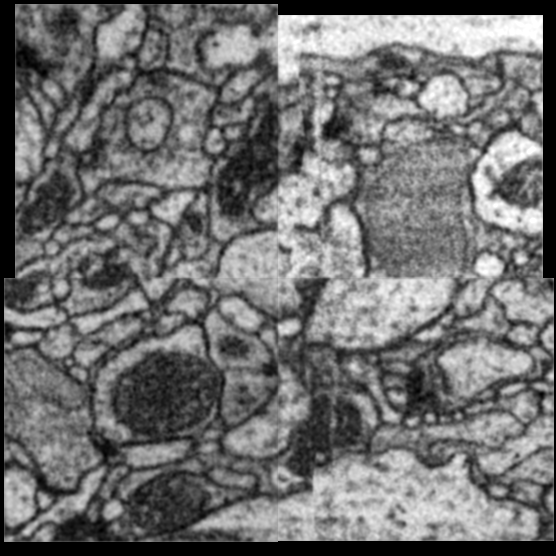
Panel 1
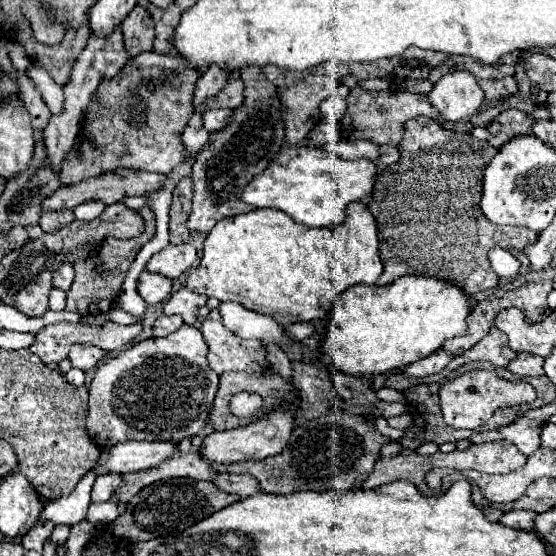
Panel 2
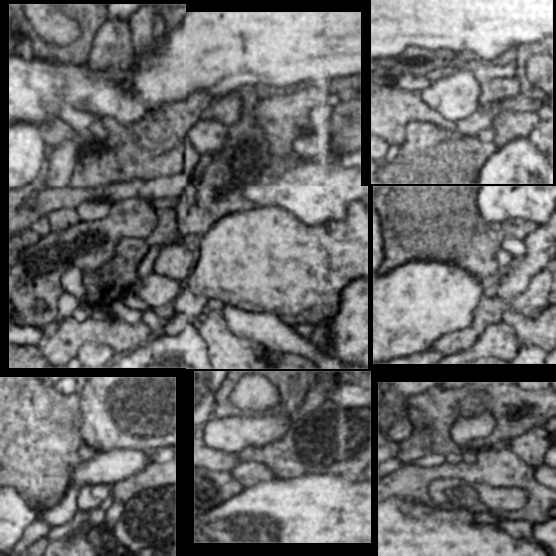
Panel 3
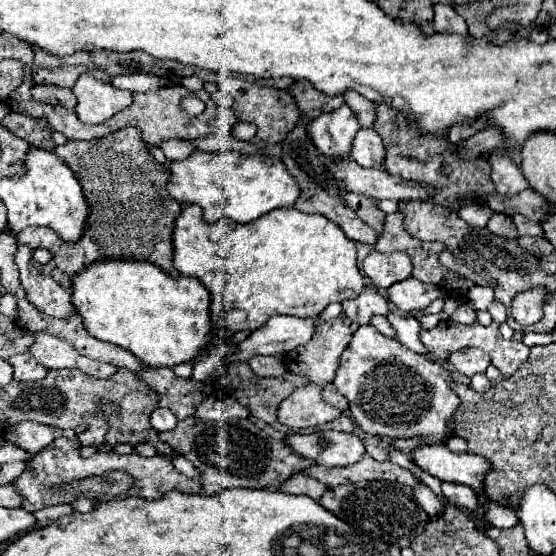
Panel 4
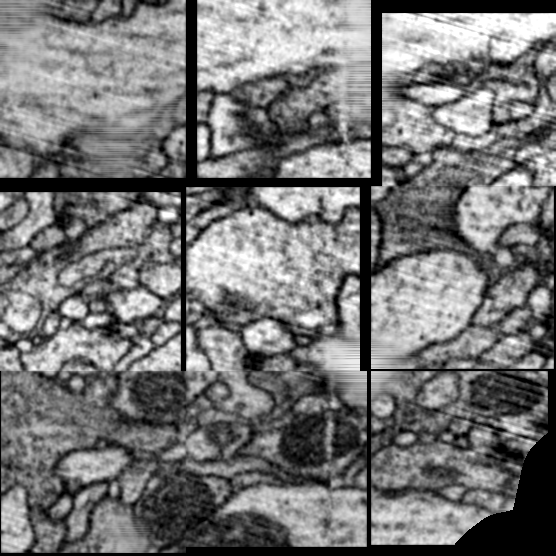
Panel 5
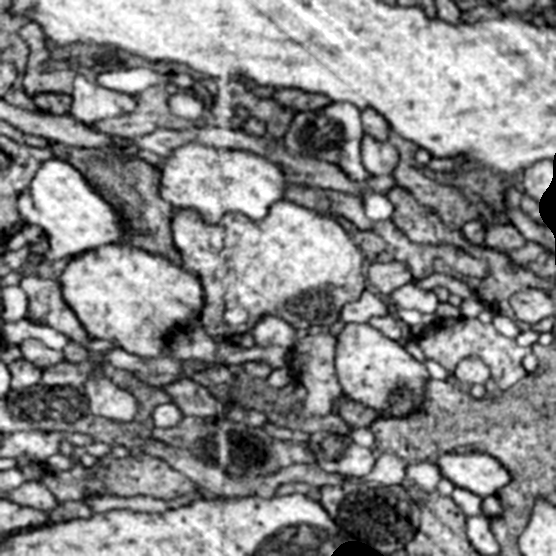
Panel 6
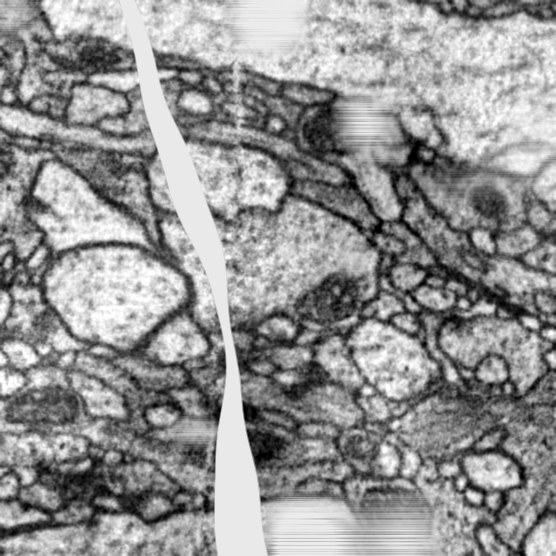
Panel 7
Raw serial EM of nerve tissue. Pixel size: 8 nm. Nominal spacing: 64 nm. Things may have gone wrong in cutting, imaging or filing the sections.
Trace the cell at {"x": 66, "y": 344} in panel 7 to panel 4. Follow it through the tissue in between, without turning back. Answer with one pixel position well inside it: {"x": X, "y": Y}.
{"x": 39, "y": 289}

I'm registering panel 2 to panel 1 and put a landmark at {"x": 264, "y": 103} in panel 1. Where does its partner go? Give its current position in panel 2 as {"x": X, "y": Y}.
{"x": 249, "y": 86}

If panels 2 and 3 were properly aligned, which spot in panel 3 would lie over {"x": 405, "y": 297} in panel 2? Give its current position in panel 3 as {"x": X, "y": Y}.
{"x": 407, "y": 290}

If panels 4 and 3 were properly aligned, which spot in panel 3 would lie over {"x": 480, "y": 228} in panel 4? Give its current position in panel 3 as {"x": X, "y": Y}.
{"x": 84, "y": 225}

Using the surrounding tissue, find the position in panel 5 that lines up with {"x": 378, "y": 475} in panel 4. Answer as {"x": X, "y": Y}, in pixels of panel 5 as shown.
{"x": 178, "y": 471}

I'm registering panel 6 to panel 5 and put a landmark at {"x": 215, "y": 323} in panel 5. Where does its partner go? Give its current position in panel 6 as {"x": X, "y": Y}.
{"x": 329, "y": 322}

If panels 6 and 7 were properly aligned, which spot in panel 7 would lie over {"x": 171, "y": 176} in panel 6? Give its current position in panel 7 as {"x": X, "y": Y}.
{"x": 158, "y": 179}

